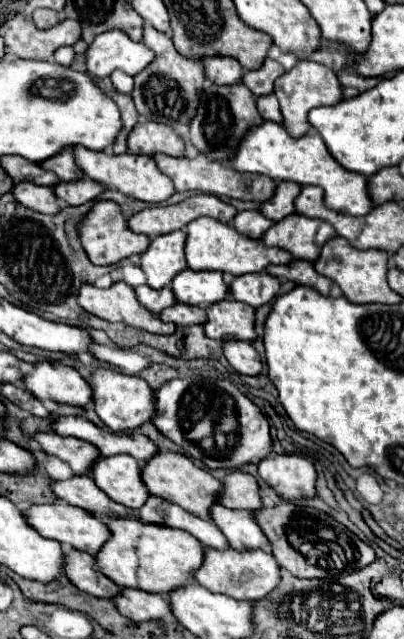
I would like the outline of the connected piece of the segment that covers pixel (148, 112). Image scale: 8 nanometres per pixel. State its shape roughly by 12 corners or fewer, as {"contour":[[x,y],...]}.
{"contour":[[144,25],[156,59],[134,75],[138,115],[188,125],[206,79],[200,61]]}

